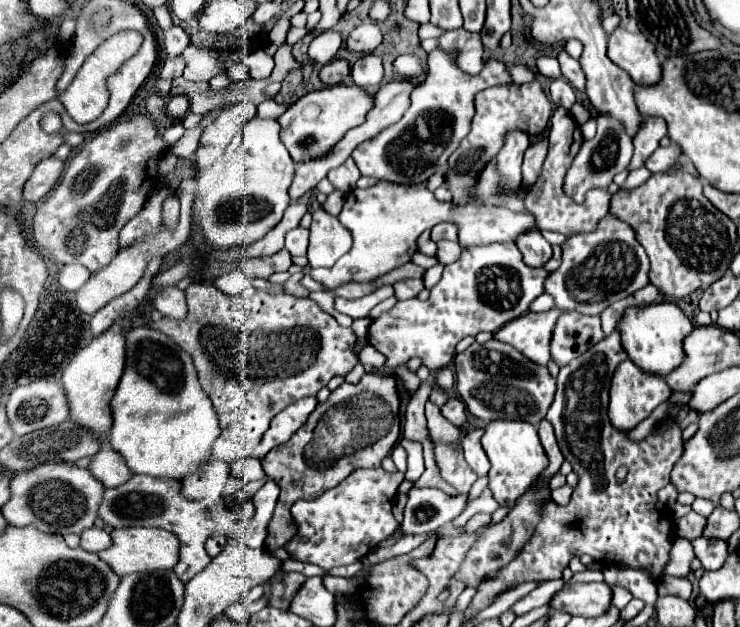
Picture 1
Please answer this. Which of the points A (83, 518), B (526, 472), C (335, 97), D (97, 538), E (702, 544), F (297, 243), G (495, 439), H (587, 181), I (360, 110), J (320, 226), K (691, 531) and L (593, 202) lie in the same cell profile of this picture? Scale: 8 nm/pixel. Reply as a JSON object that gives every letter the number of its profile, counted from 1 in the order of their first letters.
{"A":1,"B":2,"C":3,"D":4,"E":5,"F":6,"G":2,"H":7,"I":3,"J":8,"K":9,"L":10}

